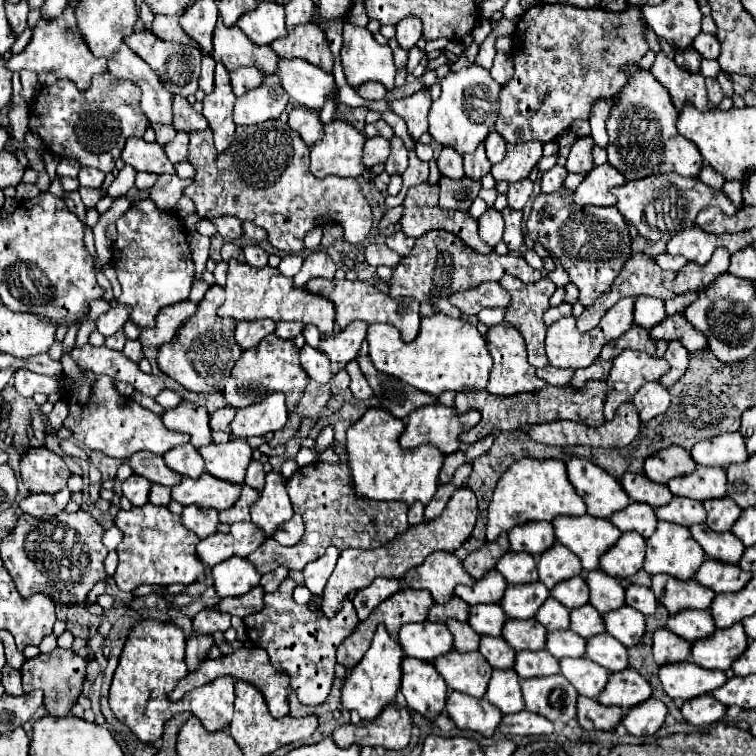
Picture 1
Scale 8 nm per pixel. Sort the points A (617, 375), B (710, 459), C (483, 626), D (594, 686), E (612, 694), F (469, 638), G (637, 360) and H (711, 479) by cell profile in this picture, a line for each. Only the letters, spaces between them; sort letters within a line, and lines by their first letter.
A G
B
C
D
E
F
H

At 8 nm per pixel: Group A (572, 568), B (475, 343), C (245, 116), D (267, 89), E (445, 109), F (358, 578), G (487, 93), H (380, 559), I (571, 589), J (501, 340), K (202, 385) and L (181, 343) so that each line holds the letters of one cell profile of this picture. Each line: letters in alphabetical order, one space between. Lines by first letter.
A
B
C D
E G
F H
I
J
K L

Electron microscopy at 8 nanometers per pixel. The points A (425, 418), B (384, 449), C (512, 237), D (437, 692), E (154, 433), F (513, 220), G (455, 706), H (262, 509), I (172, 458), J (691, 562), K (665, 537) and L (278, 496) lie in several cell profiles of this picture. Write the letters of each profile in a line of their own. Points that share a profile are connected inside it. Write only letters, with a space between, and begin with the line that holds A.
A
B
C F
D
E
G
H L
I
J K

